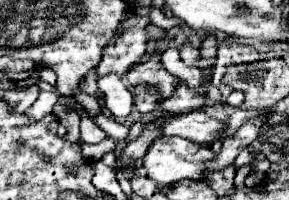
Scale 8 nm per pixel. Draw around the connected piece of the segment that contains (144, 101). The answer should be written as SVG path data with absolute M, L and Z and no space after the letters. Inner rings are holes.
M138 85L134 89L134 105L140 113L150 113L158 107L158 89L150 87L150 85Z

